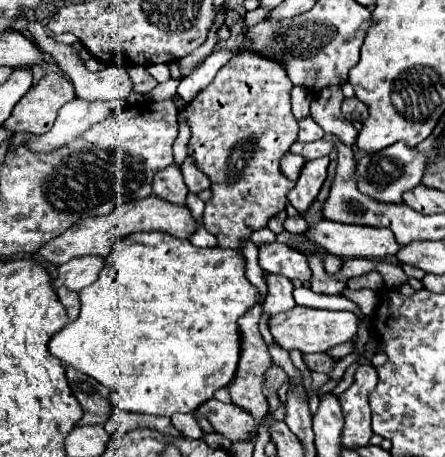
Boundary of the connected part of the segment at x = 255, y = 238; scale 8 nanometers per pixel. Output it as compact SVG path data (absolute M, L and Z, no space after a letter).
M265 227L263 229L254 231L251 234L250 239L254 242L256 246L259 247L261 244L275 242L276 235L268 227Z

